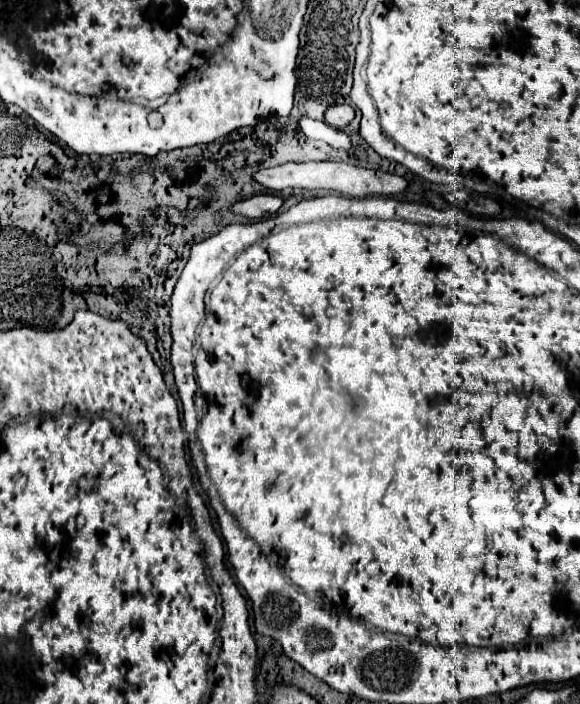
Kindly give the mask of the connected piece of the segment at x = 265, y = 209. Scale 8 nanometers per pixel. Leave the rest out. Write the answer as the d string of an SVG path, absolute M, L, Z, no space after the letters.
M257 194L253 198L247 198L247 200L231 204L229 210L233 214L257 220L257 218L269 218L269 216L273 216L281 208L281 204L283 204L283 198L279 198L275 194Z

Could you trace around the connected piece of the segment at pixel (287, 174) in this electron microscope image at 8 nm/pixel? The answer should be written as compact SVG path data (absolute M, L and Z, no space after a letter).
M287 162L281 166L255 172L253 180L271 192L281 192L285 188L305 188L305 190L331 190L331 192L337 192L343 196L355 196L355 198L395 196L407 188L407 182L401 176L381 172L381 170L357 168L347 162Z

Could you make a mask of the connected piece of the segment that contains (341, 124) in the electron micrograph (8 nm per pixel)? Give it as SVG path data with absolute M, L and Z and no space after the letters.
M337 104L327 108L325 112L325 122L333 128L345 128L351 124L351 120L355 118L355 110L349 104Z

